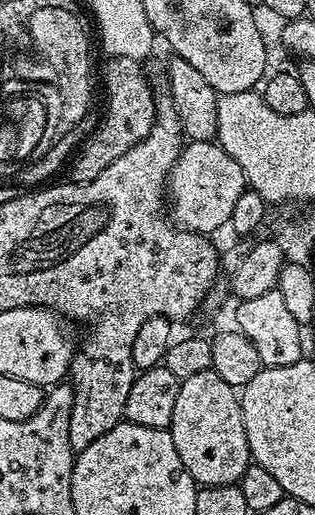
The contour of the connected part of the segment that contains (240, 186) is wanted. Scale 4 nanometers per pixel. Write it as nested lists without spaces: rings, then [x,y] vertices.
[[[195,140],[187,143],[178,155],[178,161],[170,172],[168,181],[168,208],[172,213],[173,223],[183,227],[187,232],[214,234],[217,228],[226,228],[232,218],[232,210],[236,210],[236,202],[248,191],[246,175],[240,170],[240,162],[232,158],[222,145],[208,140]]]

